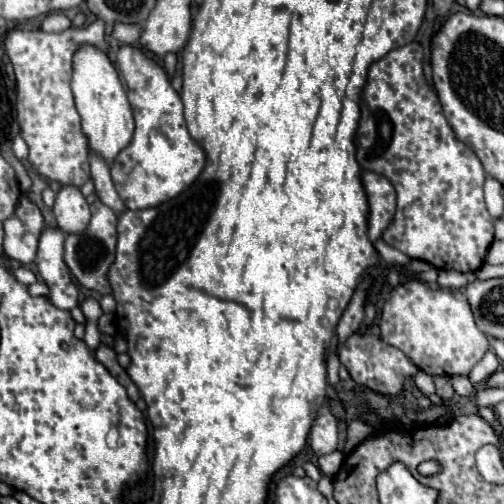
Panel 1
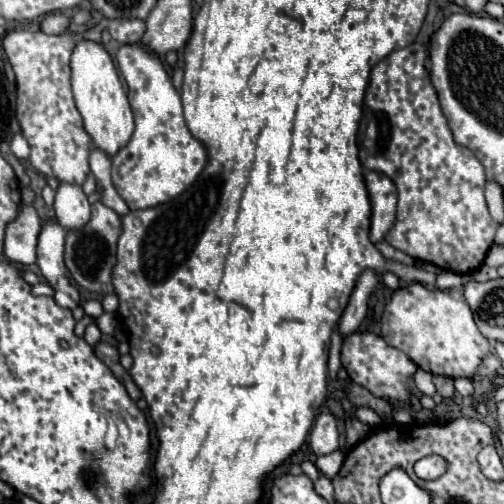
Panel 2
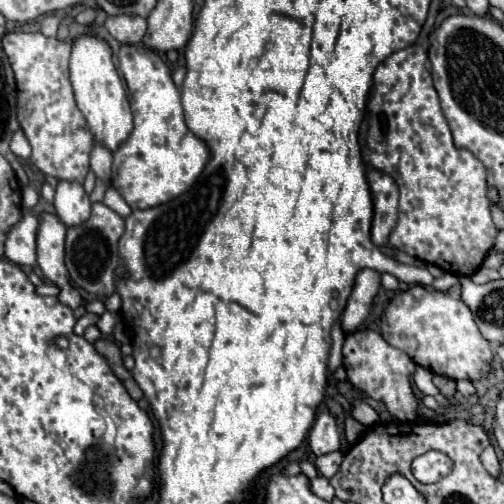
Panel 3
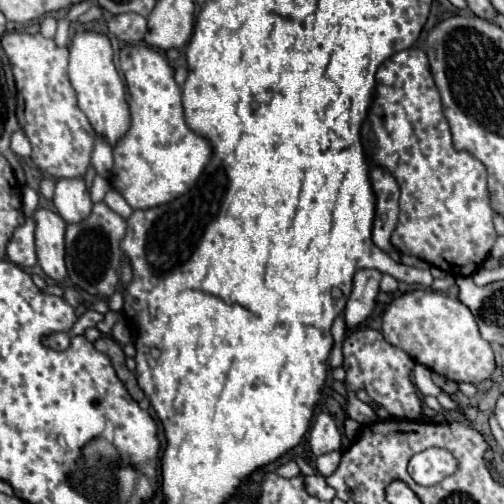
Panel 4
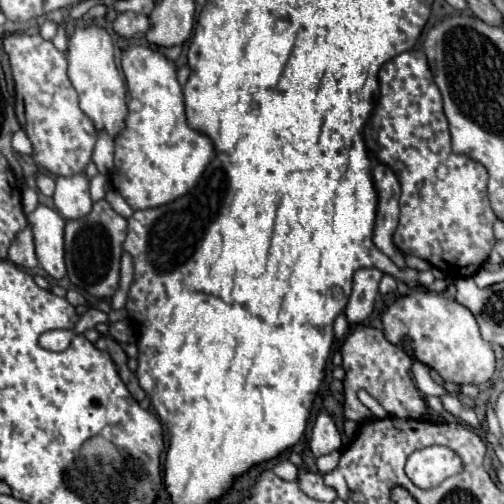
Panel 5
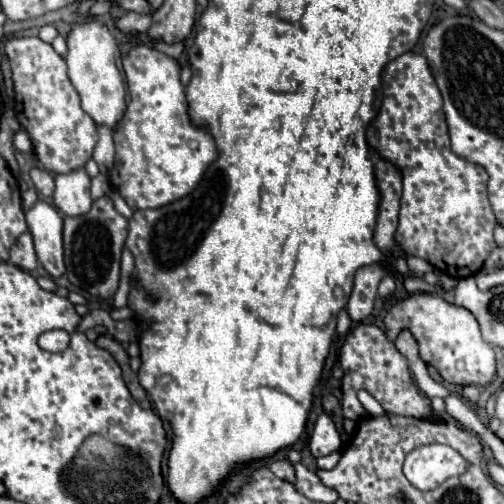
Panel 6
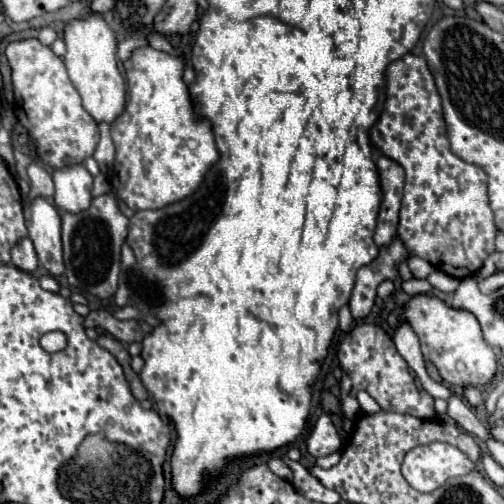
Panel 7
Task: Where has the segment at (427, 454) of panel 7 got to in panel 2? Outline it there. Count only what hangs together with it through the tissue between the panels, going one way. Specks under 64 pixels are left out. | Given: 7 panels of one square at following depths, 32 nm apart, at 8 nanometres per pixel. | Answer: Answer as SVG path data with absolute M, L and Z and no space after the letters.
M428 456L428 458L422 458L420 462L416 462L414 470L416 470L418 478L434 480L434 478L438 478L438 476L444 474L446 464L444 464L444 460L440 456Z

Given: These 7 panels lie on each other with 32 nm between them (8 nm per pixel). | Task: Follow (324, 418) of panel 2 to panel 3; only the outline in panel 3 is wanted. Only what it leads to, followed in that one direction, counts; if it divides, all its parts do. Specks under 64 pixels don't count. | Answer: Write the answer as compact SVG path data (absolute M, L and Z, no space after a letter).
M328 412L318 414L316 422L314 422L312 430L310 430L310 438L308 438L308 444L310 444L312 452L316 456L322 456L322 454L339 450L340 439L341 433L336 428L336 420Z

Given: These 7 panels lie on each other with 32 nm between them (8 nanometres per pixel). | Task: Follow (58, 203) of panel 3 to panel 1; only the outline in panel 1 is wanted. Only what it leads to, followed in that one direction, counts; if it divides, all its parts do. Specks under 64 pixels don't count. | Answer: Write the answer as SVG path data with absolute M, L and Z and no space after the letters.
M64 186L54 204L56 224L64 234L82 234L90 222L90 210L86 198L76 186Z

